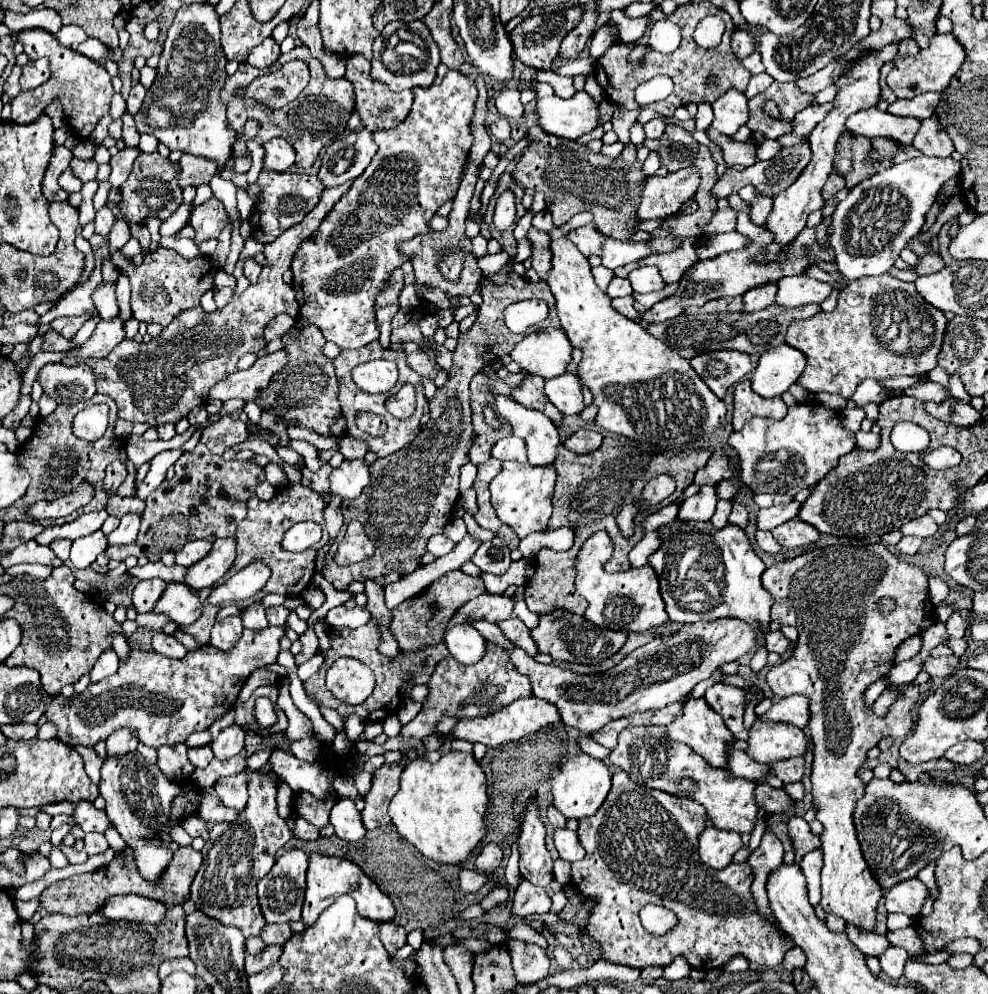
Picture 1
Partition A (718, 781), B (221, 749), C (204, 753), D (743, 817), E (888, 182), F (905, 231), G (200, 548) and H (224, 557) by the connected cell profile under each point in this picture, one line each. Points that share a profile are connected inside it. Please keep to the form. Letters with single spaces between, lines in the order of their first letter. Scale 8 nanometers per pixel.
A D
B
C
E F
G
H

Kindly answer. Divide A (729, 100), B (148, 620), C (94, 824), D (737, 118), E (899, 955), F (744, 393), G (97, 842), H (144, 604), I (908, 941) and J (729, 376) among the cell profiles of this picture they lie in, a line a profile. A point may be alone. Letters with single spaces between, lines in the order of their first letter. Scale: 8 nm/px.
A D
B
C
E
F
G
H
I
J

